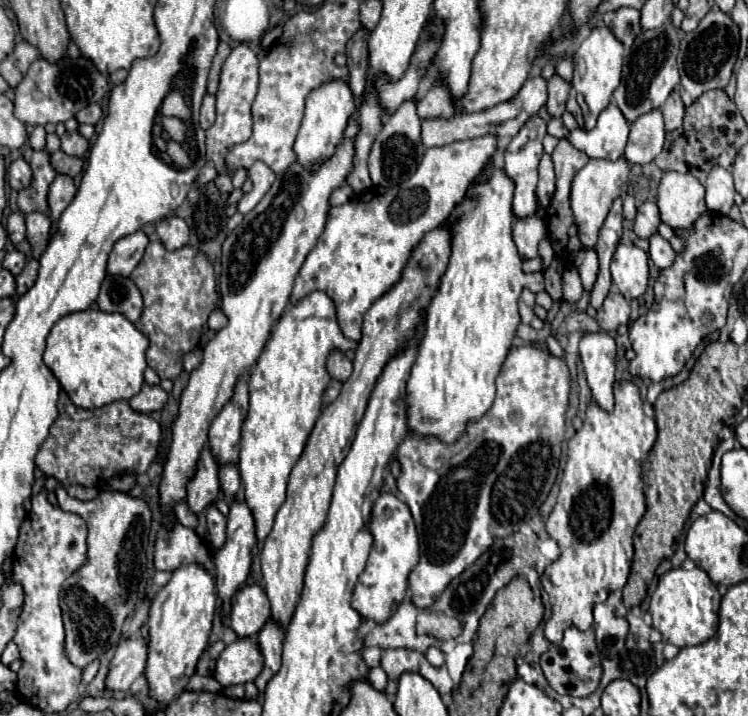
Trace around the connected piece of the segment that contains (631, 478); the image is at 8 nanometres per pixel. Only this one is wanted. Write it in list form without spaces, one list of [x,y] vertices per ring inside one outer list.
[[[615,382],[613,414],[605,414],[605,410],[601,410],[597,404],[591,404],[581,430],[569,440],[559,498],[547,518],[547,532],[559,544],[561,556],[545,568],[541,578],[553,608],[553,616],[545,624],[545,638],[555,646],[561,644],[561,636],[569,626],[575,626],[577,630],[589,630],[593,624],[593,606],[597,602],[605,602],[611,592],[621,590],[629,578],[634,555],[633,535],[645,514],[641,464],[647,460],[657,436],[655,420],[645,416],[644,403],[639,388],[633,382]]]

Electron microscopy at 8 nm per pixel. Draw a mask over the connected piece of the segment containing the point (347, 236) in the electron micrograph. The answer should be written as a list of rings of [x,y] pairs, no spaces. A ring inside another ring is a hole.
[[[493,136],[429,148],[421,166],[409,180],[391,188],[373,186],[351,198],[347,204],[331,208],[319,242],[297,274],[291,302],[301,300],[313,290],[327,292],[337,304],[337,320],[343,336],[357,342],[361,338],[363,314],[401,278],[401,270],[413,248],[425,232],[449,218],[455,204],[461,202],[465,190],[495,150],[497,138]]]

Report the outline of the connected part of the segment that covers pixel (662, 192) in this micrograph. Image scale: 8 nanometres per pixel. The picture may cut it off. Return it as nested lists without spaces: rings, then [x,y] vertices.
[[[665,172],[659,182],[657,206],[663,224],[673,230],[689,230],[707,210],[705,188],[691,174]]]

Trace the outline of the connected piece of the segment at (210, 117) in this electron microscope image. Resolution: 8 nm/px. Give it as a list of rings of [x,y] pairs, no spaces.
[[[205,94],[201,104],[201,128],[207,130],[215,122],[215,96]]]

